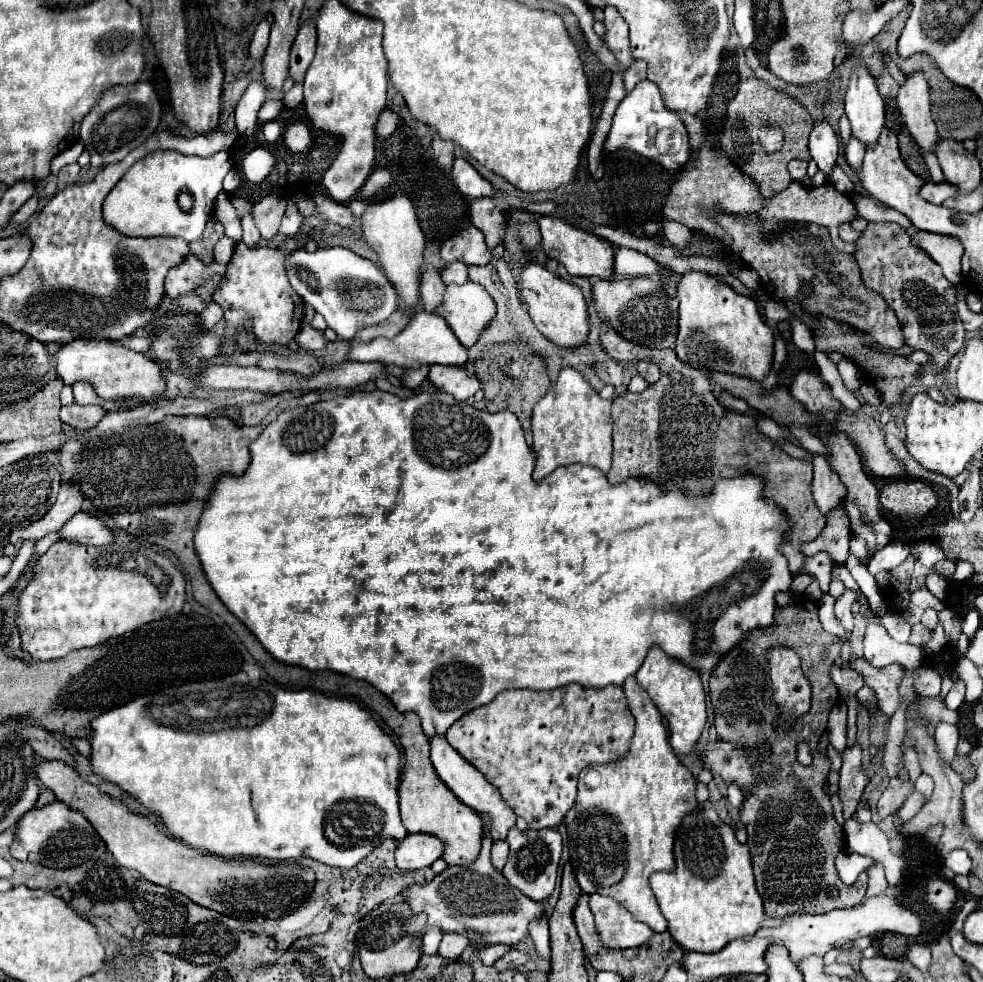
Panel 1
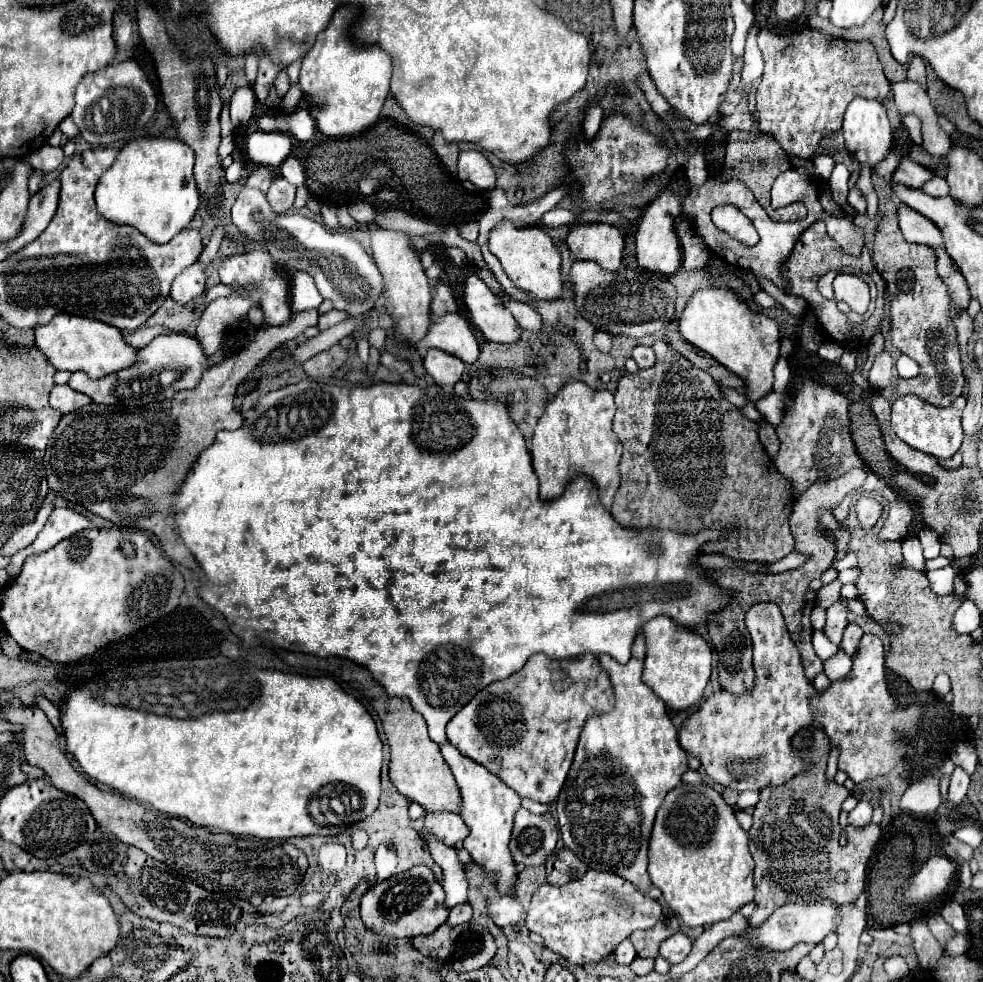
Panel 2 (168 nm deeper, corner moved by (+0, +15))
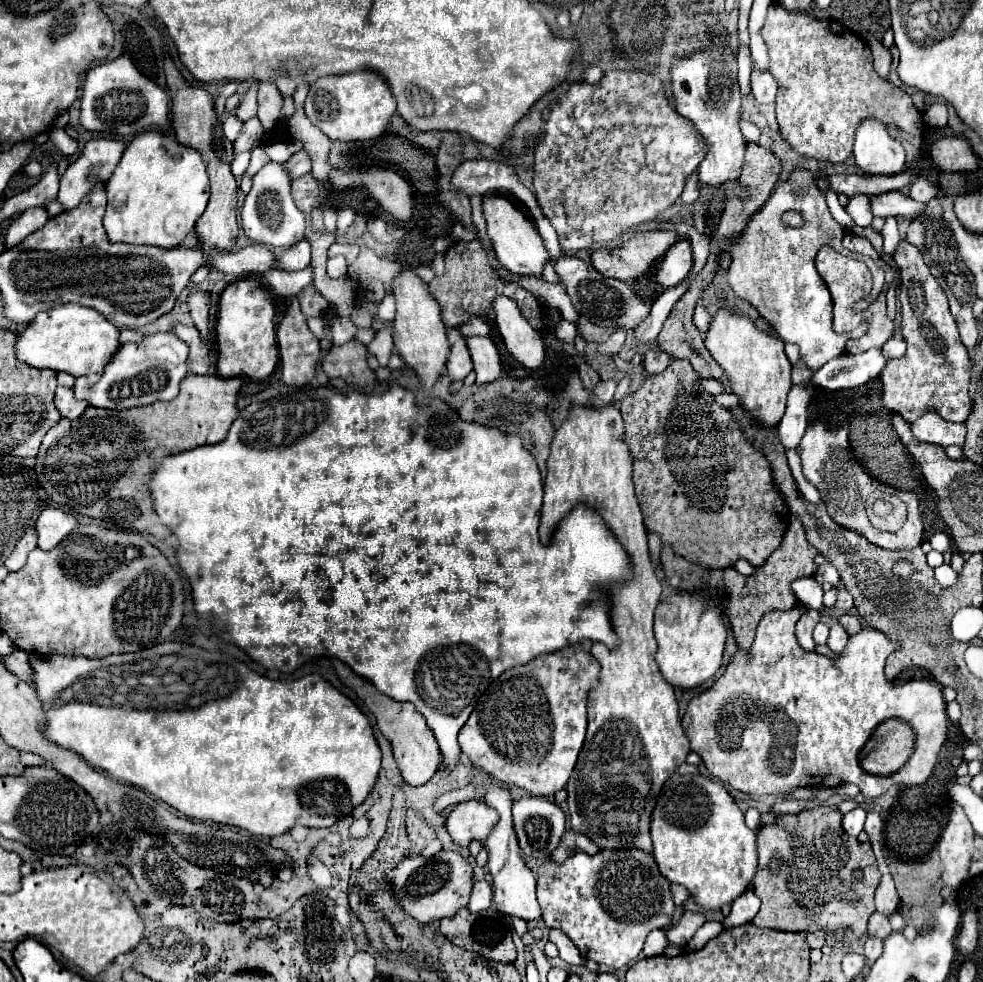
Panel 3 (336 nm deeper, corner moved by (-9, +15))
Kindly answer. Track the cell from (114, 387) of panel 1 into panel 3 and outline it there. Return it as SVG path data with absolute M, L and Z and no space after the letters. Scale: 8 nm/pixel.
M65 304L61 308L41 312L41 316L25 328L17 340L17 356L35 368L49 368L71 376L83 374L97 382L119 346L119 328L109 324L105 316L79 304Z

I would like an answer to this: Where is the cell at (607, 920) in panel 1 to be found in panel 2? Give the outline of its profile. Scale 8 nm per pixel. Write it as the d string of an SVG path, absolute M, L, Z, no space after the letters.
M588 870L582 878L564 886L542 884L534 890L526 914L526 928L546 940L546 948L560 954L570 964L596 964L610 956L616 946L634 930L652 928L660 920L662 908L644 896L632 882L612 872Z

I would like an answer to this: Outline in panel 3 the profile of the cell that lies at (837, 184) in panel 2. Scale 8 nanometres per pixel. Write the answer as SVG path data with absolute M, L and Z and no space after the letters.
M855 194L849 198L849 204L845 206L847 214L855 220L857 226L869 226L871 220L873 220L873 214L871 214L871 198L865 196L865 194Z

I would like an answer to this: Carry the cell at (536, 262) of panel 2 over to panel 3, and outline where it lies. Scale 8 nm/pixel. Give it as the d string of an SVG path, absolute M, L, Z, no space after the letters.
M483 196L483 212L487 220L487 232L495 246L499 262L517 276L543 278L543 268L549 260L549 250L545 248L545 242L539 236L535 224L523 212L519 212L507 198Z

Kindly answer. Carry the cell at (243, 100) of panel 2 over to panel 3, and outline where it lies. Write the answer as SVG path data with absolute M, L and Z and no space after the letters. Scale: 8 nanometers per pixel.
M233 114L231 118L225 118L225 124L223 124L223 134L231 140L231 142L235 142L237 140L237 136L239 136L239 132L243 130L243 122Z

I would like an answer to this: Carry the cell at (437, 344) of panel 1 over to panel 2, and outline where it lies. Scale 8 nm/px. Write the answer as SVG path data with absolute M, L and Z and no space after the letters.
M446 314L442 320L432 316L432 326L418 342L418 348L440 348L458 356L464 364L474 364L480 354L478 340L474 338L470 324L460 314Z

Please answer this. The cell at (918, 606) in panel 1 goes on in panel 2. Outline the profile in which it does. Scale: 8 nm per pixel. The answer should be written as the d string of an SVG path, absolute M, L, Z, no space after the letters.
M910 536L902 542L902 552L904 552L904 566L918 570L918 572L926 572L924 568L924 556L922 556L922 546L920 540L916 536Z

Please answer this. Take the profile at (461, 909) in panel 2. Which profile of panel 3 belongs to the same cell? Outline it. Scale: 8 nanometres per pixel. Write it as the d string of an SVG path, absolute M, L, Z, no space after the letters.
M475 882L473 884L473 892L471 892L471 900L469 900L469 912L483 912L491 906L493 900L493 890L489 882Z

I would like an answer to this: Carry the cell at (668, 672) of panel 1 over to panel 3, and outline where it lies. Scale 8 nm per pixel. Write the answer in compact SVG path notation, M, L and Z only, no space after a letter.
M675 594L659 602L655 610L655 638L659 644L657 664L663 678L683 690L701 686L711 680L723 664L723 646L727 628L723 624L721 610L707 594Z

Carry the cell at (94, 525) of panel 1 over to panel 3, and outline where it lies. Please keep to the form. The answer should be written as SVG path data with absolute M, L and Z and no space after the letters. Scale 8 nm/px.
M47 506L42 510L37 526L35 526L37 536L39 536L39 548L45 552L53 550L77 526L79 522L71 514L63 512L62 509Z

